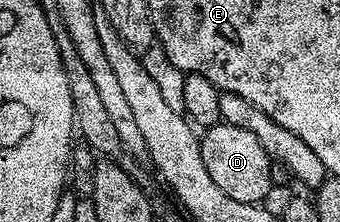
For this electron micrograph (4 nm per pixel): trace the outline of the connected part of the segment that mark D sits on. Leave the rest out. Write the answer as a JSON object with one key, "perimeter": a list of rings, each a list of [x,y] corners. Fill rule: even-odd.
{"perimeter":[[[223,122],[203,129],[200,153],[206,171],[210,173],[210,178],[214,178],[214,186],[220,187],[238,202],[263,205],[266,194],[272,189],[274,161],[266,154],[262,142],[250,134],[250,130],[242,130],[242,126],[230,126]]]}

